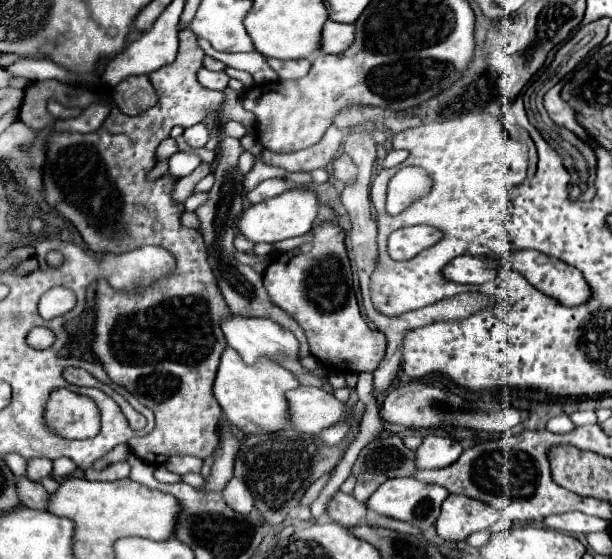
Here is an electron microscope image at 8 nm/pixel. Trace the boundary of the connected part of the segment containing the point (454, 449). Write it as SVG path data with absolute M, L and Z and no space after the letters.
M426 436L416 450L418 470L438 470L454 464L462 454L462 446L450 436Z

